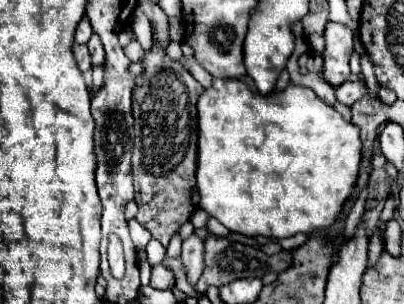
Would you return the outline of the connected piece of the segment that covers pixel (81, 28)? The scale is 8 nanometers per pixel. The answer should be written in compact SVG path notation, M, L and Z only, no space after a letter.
M83 16L83 20L79 22L77 26L77 34L75 34L75 42L77 44L87 44L91 38L91 24L89 24L89 18Z

